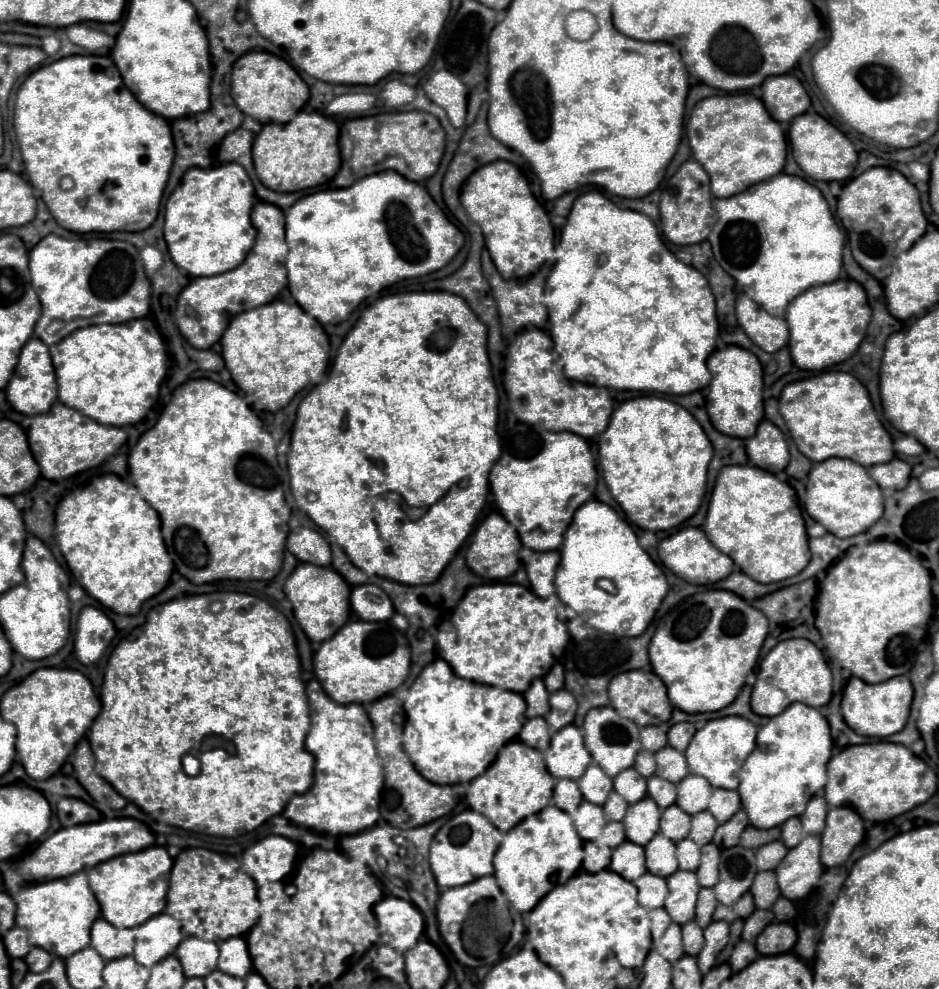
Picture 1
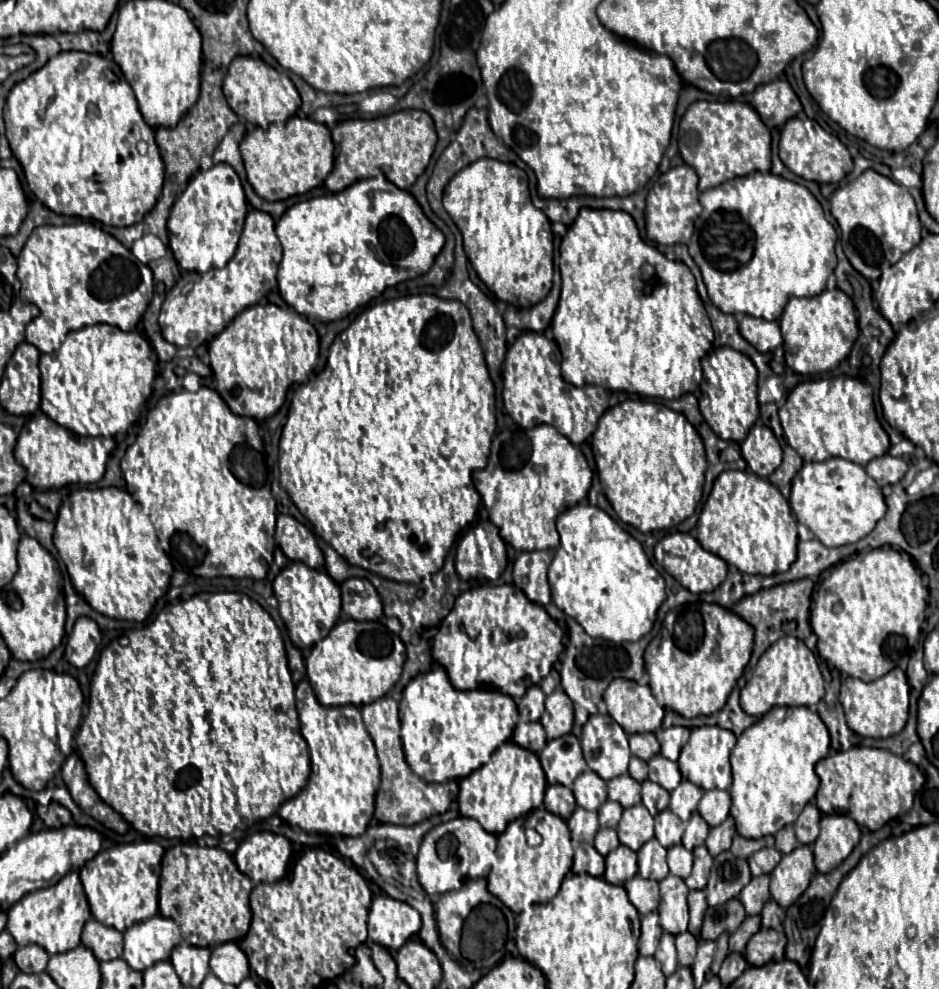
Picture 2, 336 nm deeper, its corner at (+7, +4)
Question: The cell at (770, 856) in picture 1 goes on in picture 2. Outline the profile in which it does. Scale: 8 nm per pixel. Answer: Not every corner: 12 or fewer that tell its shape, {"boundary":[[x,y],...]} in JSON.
{"boundary":[[761,848],[749,856],[753,876],[769,874],[781,854],[775,848]]}

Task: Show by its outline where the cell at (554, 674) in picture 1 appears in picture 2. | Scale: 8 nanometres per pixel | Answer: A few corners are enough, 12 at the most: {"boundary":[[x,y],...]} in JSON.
{"boundary":[[552,669],[541,682],[545,694],[553,692],[559,684],[560,675]]}

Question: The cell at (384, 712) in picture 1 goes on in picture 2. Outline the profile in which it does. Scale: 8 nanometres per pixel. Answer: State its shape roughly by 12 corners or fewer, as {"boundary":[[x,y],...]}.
{"boundary":[[399,706],[361,708],[381,762],[379,822],[413,826],[445,813],[448,783],[407,766]]}

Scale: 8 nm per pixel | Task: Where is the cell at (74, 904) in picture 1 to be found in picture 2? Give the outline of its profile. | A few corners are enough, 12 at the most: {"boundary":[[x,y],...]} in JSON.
{"boundary":[[79,872],[7,910],[19,946],[49,954],[81,944],[91,918]]}

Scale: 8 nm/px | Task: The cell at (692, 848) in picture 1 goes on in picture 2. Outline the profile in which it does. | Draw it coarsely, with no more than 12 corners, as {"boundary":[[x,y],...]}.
{"boundary":[[673,846],[667,854],[671,874],[687,878],[693,854],[685,846]]}

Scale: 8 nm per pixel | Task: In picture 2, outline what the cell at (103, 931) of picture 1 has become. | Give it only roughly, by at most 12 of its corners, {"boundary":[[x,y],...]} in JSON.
{"boundary":[[95,918],[81,944],[97,960],[123,954],[123,934]]}

